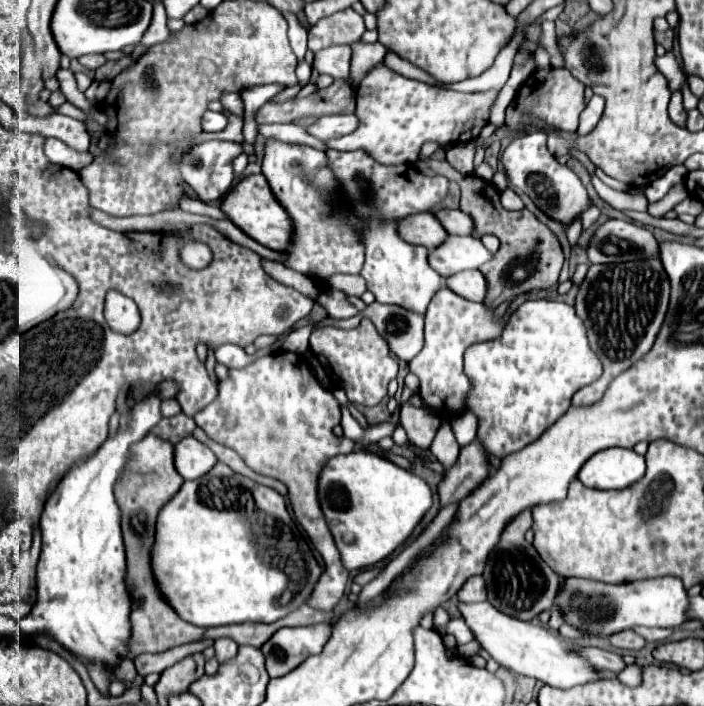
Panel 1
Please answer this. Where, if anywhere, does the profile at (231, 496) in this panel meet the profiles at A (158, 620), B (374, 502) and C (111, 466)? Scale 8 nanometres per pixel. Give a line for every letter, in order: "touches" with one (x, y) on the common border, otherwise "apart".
A: touches (153, 573)
B: apart
C: apart

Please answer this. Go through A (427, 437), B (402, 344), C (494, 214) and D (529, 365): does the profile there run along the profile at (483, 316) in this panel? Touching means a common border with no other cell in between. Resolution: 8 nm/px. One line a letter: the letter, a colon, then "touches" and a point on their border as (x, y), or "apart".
A: touches (434, 412)
B: touches (424, 339)
C: touches (488, 306)
D: touches (465, 351)

